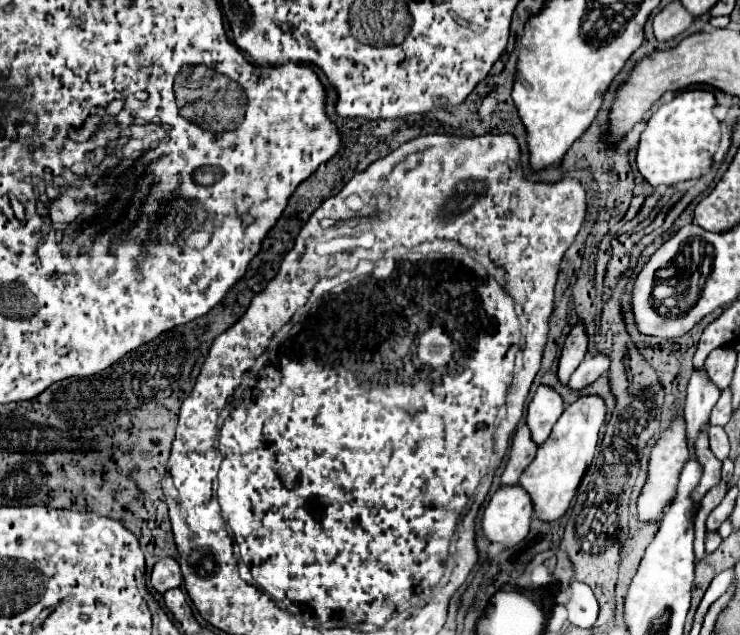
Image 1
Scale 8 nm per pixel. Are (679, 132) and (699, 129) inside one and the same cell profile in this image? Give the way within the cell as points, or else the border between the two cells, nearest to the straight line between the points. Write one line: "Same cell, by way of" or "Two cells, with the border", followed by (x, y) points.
Same cell, by way of (689, 131)

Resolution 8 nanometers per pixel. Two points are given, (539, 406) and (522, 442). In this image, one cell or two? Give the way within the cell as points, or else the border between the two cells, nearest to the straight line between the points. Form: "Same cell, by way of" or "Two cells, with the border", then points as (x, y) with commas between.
Two cells, with the border (524, 421), (528, 424), (528, 427), (530, 428), (533, 442), (536, 442), (539, 446)

